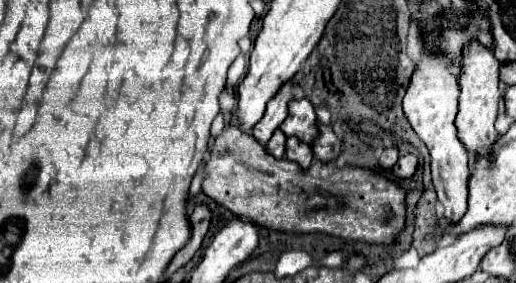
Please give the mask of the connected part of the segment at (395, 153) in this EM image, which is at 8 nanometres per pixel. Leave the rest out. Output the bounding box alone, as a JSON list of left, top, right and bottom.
[379,146,399,168]

